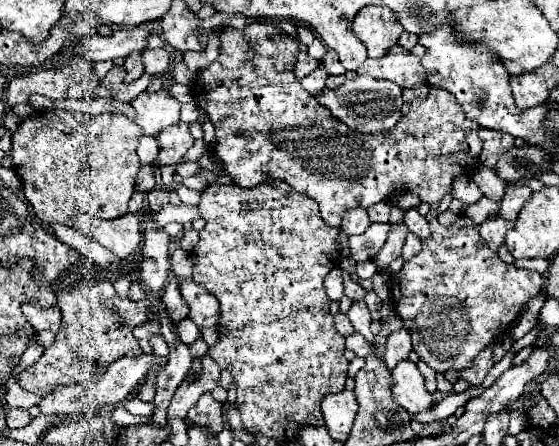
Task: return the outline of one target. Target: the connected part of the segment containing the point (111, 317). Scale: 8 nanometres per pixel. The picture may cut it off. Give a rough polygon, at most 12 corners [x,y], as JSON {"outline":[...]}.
{"outline":[[110,281],[58,291],[62,327],[18,385],[90,385],[142,351],[142,301]]}

